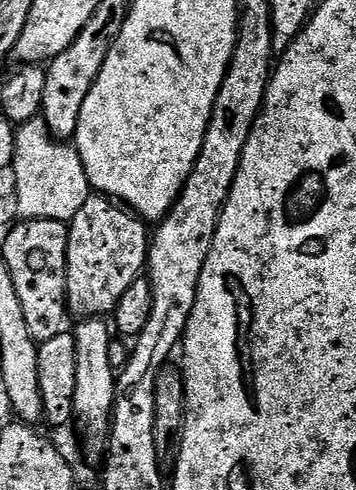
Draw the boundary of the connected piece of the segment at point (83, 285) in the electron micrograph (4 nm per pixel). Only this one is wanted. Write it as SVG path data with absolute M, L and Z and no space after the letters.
M93 193L78 208L78 216L68 226L68 309L81 319L108 316L115 311L127 289L145 273L150 245L150 230L137 215L121 208L113 199Z

